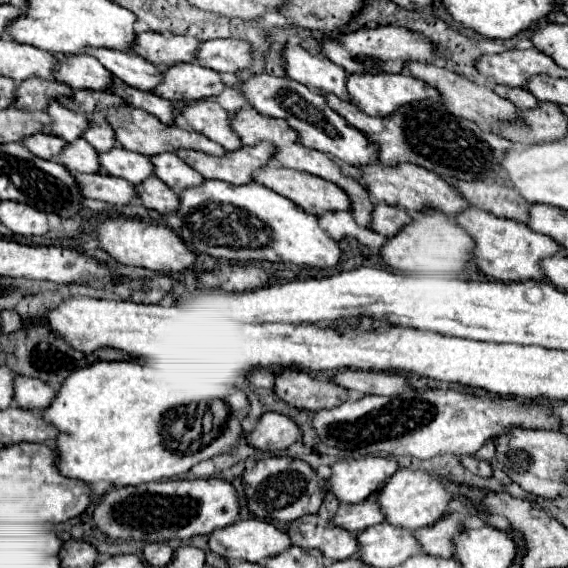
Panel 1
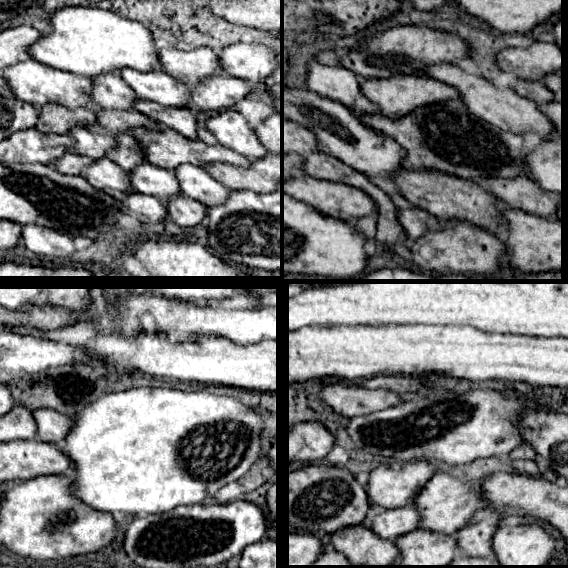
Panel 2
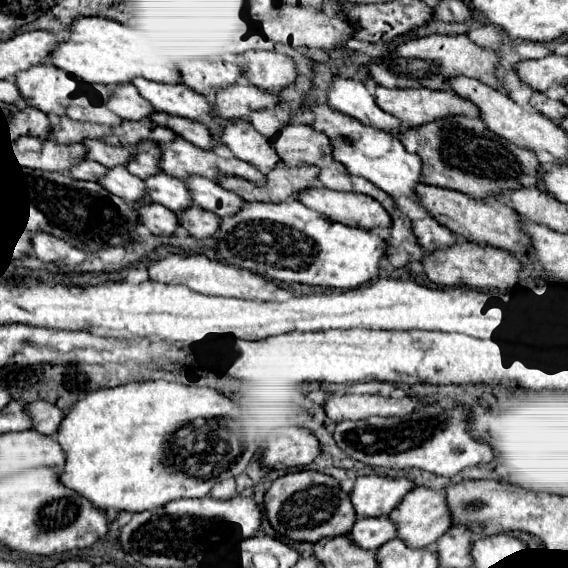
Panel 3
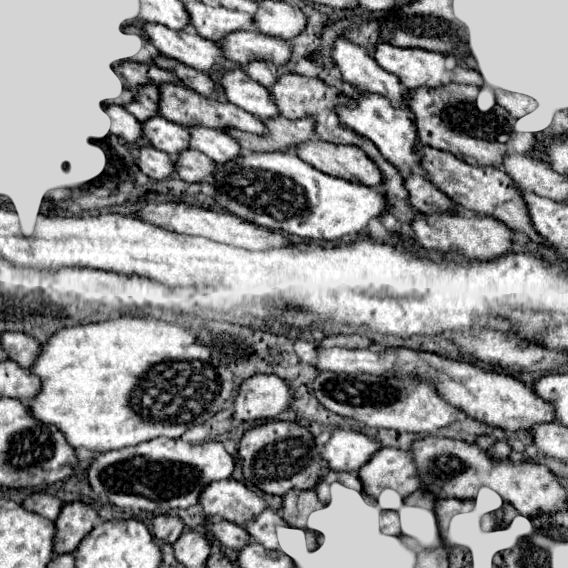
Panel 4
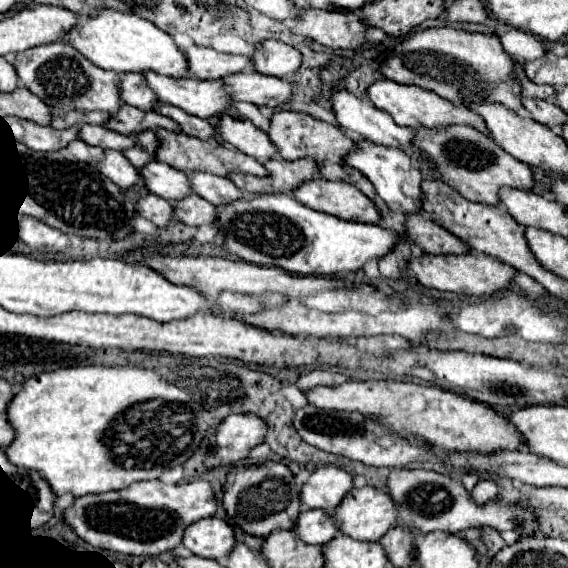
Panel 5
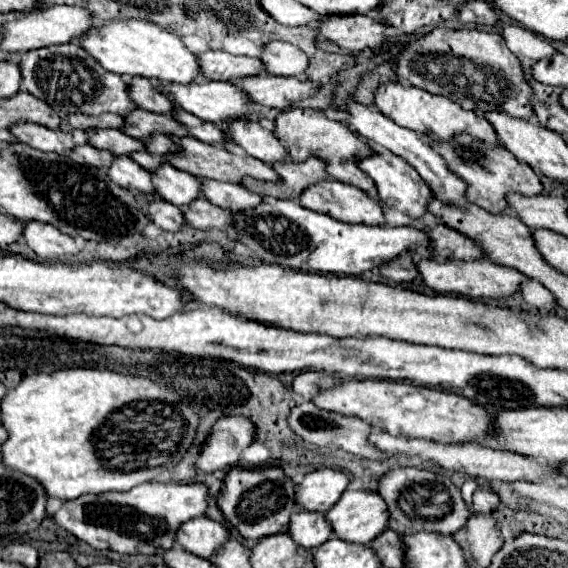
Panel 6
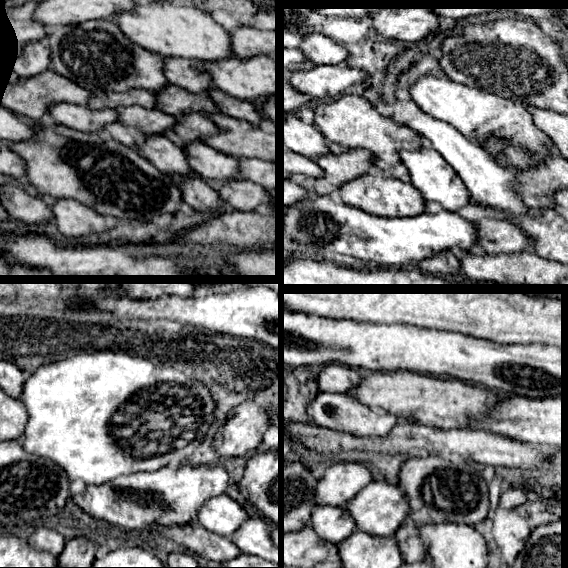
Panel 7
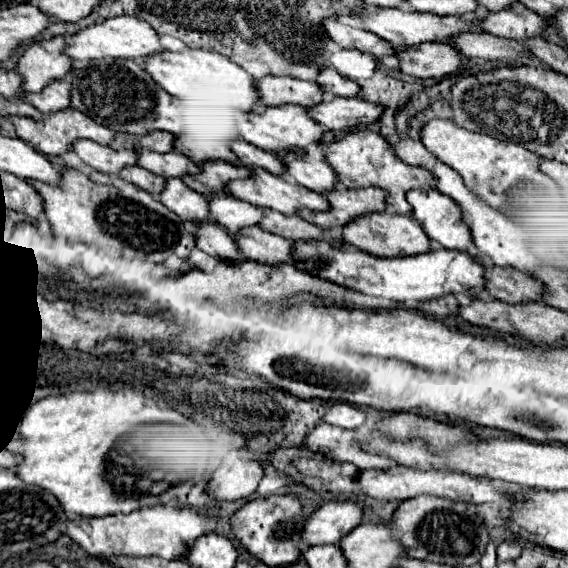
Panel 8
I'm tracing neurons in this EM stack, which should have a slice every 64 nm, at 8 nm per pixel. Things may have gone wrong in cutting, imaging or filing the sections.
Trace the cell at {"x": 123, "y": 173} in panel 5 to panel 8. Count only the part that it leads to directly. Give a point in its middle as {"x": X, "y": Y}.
{"x": 193, "y": 207}

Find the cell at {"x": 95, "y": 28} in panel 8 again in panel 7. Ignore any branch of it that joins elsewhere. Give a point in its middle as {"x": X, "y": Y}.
{"x": 93, "y": 0}

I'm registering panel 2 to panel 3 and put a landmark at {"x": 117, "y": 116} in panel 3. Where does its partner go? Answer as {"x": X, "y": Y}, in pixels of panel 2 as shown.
{"x": 111, "y": 110}

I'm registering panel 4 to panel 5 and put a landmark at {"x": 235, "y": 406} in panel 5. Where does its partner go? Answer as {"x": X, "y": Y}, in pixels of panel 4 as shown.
{"x": 251, "y": 368}

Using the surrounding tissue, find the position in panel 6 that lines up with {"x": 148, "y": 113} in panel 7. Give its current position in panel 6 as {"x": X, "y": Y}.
{"x": 126, "y": 139}

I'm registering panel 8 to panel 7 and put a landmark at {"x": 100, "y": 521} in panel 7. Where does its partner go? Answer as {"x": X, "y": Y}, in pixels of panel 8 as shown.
{"x": 99, "y": 554}

